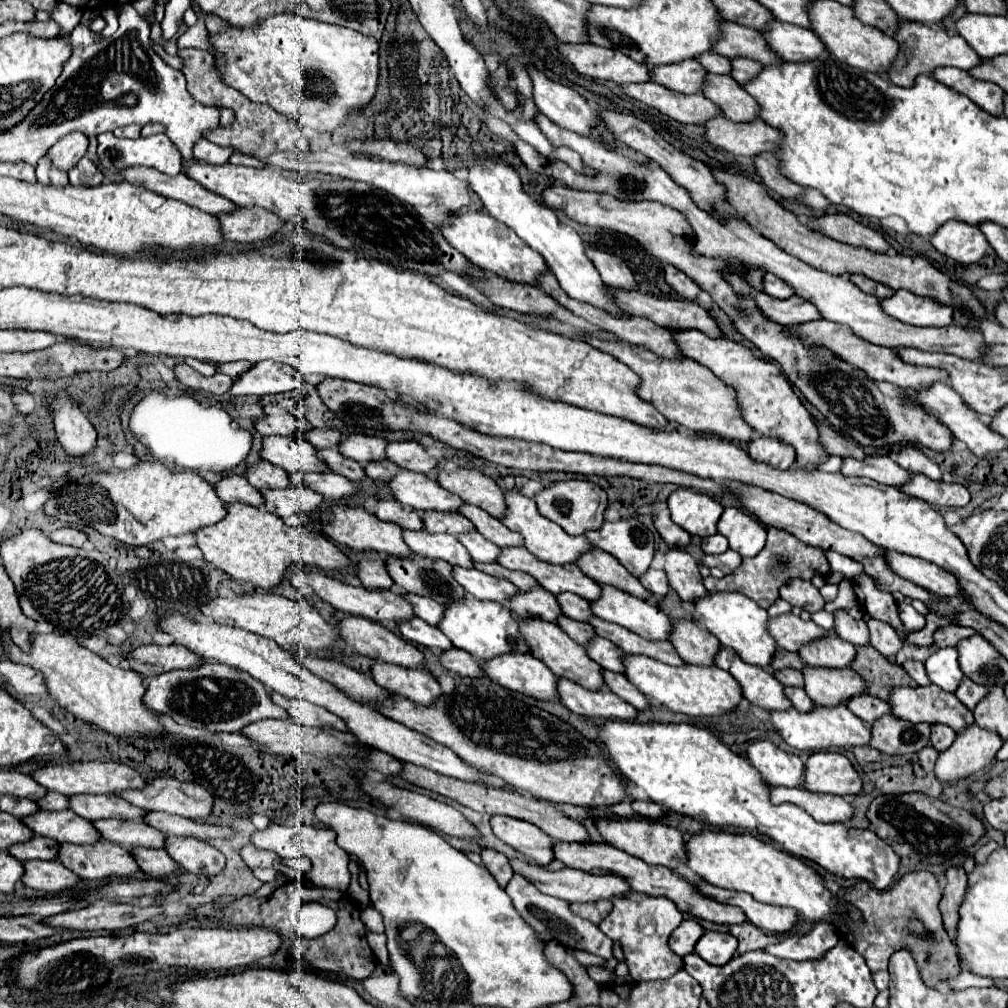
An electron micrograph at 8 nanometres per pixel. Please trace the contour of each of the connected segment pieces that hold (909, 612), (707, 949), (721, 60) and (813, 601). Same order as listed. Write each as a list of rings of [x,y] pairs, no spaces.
[[[908,601],[898,603],[898,611],[900,611],[900,619],[902,619],[904,625],[906,625],[906,633],[924,627],[924,615],[920,615]]]
[[[706,931],[694,951],[708,963],[712,965],[724,965],[732,959],[732,955],[736,953],[736,947],[738,947],[738,941],[734,935],[730,933],[718,933],[718,931]]]
[[[704,53],[704,57],[698,57],[698,61],[710,71],[710,73],[720,73],[720,75],[730,75],[732,73],[732,63],[728,57],[722,57],[718,53]]]
[[[788,581],[788,585],[780,589],[780,597],[808,613],[822,611],[826,605],[820,591],[810,581]]]

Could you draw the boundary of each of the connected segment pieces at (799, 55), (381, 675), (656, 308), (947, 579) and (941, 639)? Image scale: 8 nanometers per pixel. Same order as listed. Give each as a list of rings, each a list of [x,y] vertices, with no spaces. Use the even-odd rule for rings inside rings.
[[[772,21],[762,35],[768,45],[790,63],[810,63],[822,55],[828,55],[826,45],[812,29],[800,29],[792,23]]]
[[[374,663],[372,679],[388,693],[406,697],[418,705],[432,707],[442,695],[438,681],[426,669],[400,669],[400,665]]]
[[[614,291],[614,293],[616,297],[620,297],[620,305],[624,305],[628,313],[636,317],[646,317],[660,327],[674,329],[674,331],[698,329],[706,333],[708,337],[722,337],[722,331],[716,325],[716,321],[698,303],[684,301],[684,299],[650,297],[640,291],[634,291],[634,293]]]
[[[884,551],[886,565],[906,581],[912,581],[914,585],[936,593],[944,597],[956,597],[960,591],[956,591],[956,579],[950,573],[944,573],[944,569],[938,569],[930,561],[924,561],[920,557],[912,557],[898,551]]]
[[[948,625],[948,627],[936,631],[936,645],[938,647],[956,647],[962,639],[968,639],[972,635],[978,635],[978,631],[970,629],[970,627],[962,627],[962,625]]]

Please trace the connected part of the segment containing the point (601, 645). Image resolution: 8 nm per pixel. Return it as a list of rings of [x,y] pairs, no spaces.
[[[596,637],[592,639],[592,643],[586,647],[588,649],[588,655],[598,661],[604,669],[608,671],[614,671],[614,673],[624,673],[624,651],[614,645],[612,641],[604,639],[604,637]]]

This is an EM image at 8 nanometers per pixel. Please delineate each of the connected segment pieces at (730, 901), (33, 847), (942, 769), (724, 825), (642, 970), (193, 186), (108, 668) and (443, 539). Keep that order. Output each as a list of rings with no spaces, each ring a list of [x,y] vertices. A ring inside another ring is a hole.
[[[698,879],[694,883],[694,887],[698,889],[698,893],[704,893],[704,897],[710,897],[724,905],[740,907],[746,913],[748,921],[754,923],[756,927],[760,927],[762,931],[786,933],[796,923],[796,917],[792,917],[792,913],[788,913],[788,909],[772,909],[772,905],[760,905],[756,899],[748,897],[748,893],[732,893],[728,889],[712,887],[710,883],[704,883],[702,879]]]
[[[36,835],[32,841],[26,841],[24,845],[14,845],[8,851],[14,853],[14,857],[20,859],[20,861],[30,861],[30,859],[44,859],[44,861],[48,859],[48,861],[52,861],[52,859],[56,859],[58,849],[60,849],[58,841]]]
[[[972,725],[964,733],[958,733],[954,745],[950,745],[948,751],[940,753],[934,773],[944,785],[966,779],[988,767],[996,759],[1000,747],[1002,739],[996,733]]]
[[[610,721],[600,729],[600,741],[604,743],[610,759],[616,763],[622,778],[635,784],[638,791],[644,790],[644,800],[656,801],[680,815],[692,817],[704,825],[716,829],[742,829],[750,833],[764,835],[776,841],[786,853],[812,861],[822,869],[834,873],[842,879],[864,879],[878,891],[886,891],[898,873],[898,855],[870,829],[854,829],[844,823],[818,823],[804,809],[792,803],[774,805],[770,801],[770,785],[764,783],[762,775],[750,765],[748,759],[732,753],[706,729],[698,729],[688,723],[630,723],[630,721]]]
[[[630,893],[626,897],[616,897],[612,903],[614,909],[610,917],[600,923],[600,931],[604,931],[612,941],[620,943],[632,979],[636,981],[668,979],[682,969],[682,957],[678,957],[668,947],[670,933],[682,923],[682,913],[672,901],[668,901],[666,897]]]
[[[132,167],[132,169],[124,169],[122,177],[132,185],[142,185],[158,195],[164,195],[168,199],[178,199],[190,207],[198,207],[212,215],[234,213],[238,209],[226,197],[220,197],[220,195],[208,191],[206,187],[200,187],[198,181],[184,177],[184,173],[180,173],[176,177],[168,177],[156,169]]]
[[[2,629],[4,651],[14,663],[28,665],[42,673],[48,693],[72,713],[76,719],[92,723],[106,733],[114,733],[118,737],[164,737],[164,727],[160,725],[160,713],[152,711],[144,705],[142,697],[146,693],[144,679],[140,673],[132,669],[120,669],[110,665],[106,659],[90,651],[88,647],[80,645],[72,635],[58,635],[58,633],[34,633],[30,637],[30,653],[24,653],[20,647],[12,643],[12,637],[6,629]]]
[[[404,531],[404,541],[408,541],[408,547],[420,557],[442,559],[442,561],[448,561],[450,565],[458,565],[458,567],[464,567],[464,569],[474,567],[470,553],[452,535],[446,535],[446,533],[432,535],[428,531],[420,531],[420,533]]]

